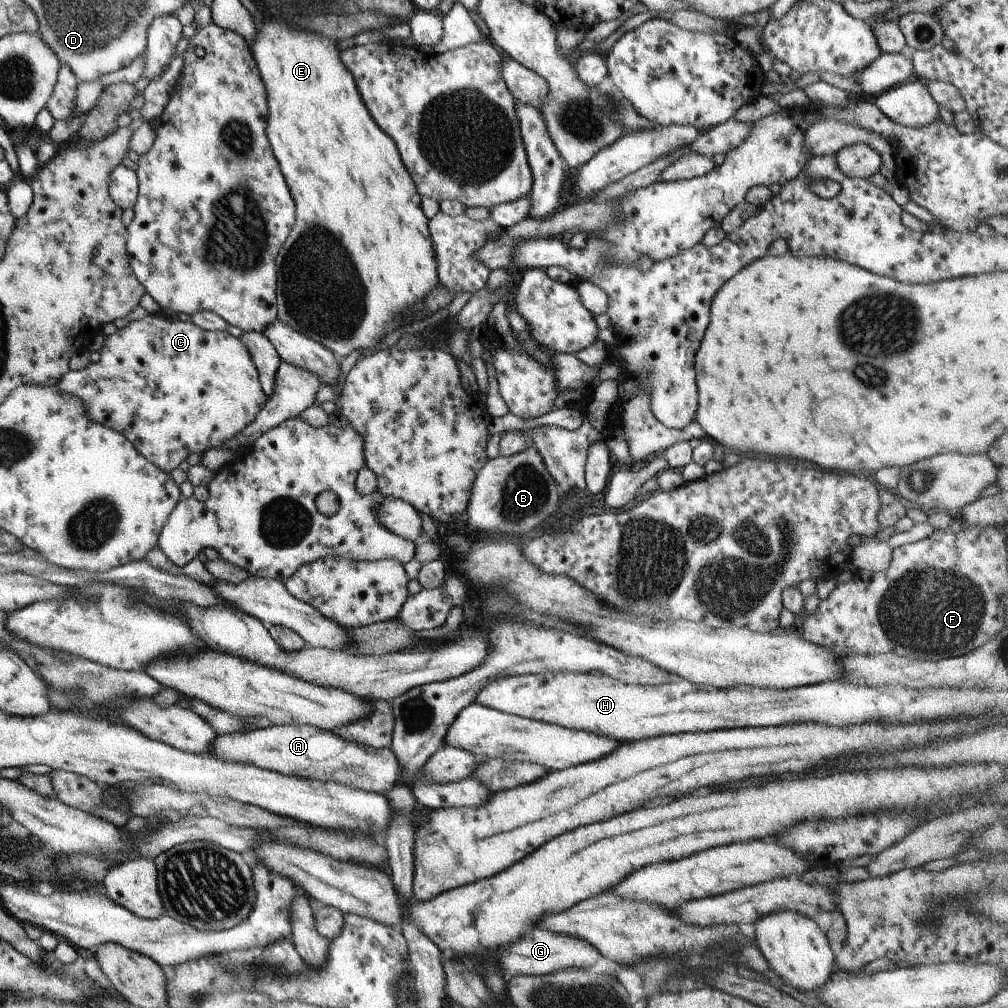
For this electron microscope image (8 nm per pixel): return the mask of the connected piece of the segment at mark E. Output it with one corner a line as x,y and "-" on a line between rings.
286,16
269,17
256,29
254,41
249,47
254,58
259,76
266,92
268,115
266,116
266,137
273,156
280,168
283,180
289,189
294,202
294,223
285,242
276,254
276,318
282,324
290,326
300,335
306,336
329,349
337,358
347,356
352,350
373,348
381,342
381,338
404,324
404,316
408,309
418,310
422,300
438,285
434,250
428,231
428,218
420,207
421,197
403,166
397,147
375,123
367,112
357,92
353,77
341,64
338,57
340,44
329,37
309,33
296,25
289,25

